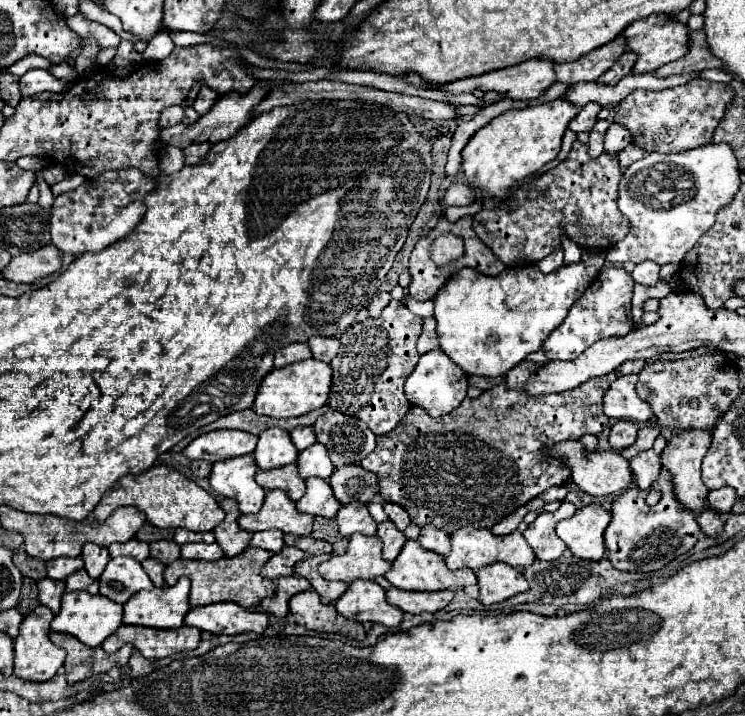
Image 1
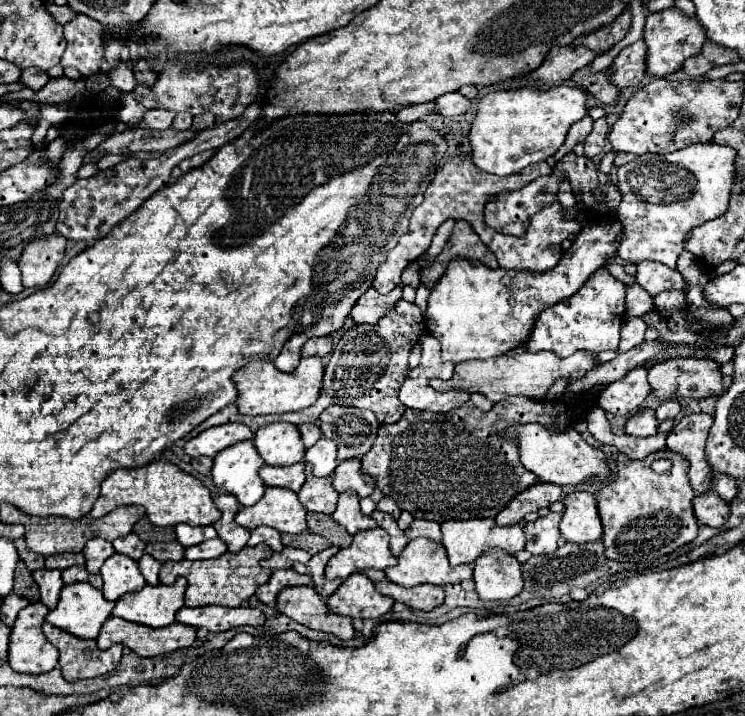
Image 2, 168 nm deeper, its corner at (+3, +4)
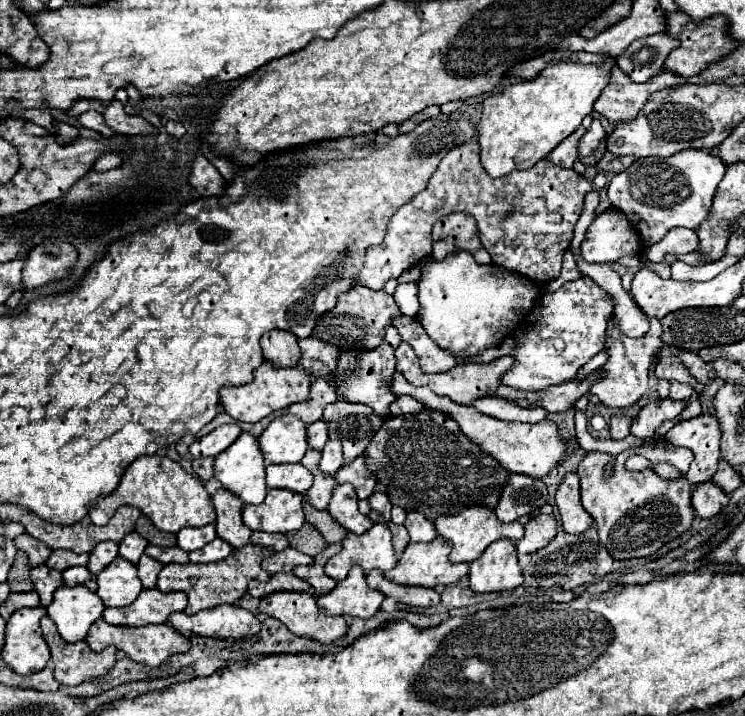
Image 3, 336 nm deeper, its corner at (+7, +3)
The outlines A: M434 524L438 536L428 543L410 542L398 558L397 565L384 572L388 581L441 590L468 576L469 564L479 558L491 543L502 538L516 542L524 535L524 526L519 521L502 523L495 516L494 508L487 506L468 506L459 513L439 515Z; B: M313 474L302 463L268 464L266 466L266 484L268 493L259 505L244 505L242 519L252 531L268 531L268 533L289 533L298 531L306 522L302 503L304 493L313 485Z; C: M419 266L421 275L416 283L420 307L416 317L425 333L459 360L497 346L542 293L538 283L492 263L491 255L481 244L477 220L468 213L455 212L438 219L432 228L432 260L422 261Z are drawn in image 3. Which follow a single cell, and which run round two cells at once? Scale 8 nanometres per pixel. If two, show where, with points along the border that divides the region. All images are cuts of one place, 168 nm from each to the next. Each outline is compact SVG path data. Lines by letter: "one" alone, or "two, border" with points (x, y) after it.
A: two, border (438, 535), (440, 534), (452, 542), (448, 557), (453, 562), (463, 561), (468, 564)
B: two, border (268, 488), (289, 488), (303, 494)
C: two, border (432, 259), (442, 259), (454, 251), (467, 251), (477, 262), (491, 263)

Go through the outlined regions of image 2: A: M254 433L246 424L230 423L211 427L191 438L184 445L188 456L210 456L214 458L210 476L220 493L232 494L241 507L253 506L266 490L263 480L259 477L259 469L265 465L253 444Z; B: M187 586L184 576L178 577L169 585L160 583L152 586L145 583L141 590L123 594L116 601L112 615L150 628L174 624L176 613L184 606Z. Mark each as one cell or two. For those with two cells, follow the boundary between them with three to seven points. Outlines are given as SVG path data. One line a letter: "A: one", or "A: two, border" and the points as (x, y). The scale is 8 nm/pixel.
A: two, border (251, 441), (243, 440), (229, 445), (219, 451), (214, 457)
B: one

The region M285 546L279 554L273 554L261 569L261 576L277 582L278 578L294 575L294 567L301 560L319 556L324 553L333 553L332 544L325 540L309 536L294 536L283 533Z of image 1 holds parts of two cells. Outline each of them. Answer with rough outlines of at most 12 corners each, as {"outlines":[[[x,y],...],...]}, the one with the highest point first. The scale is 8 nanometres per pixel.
{"outlines":[[[283,533],[286,546],[311,557],[333,553],[332,544],[309,536]],[[282,547],[261,569],[261,576],[277,582],[294,575],[294,567],[311,554]]]}

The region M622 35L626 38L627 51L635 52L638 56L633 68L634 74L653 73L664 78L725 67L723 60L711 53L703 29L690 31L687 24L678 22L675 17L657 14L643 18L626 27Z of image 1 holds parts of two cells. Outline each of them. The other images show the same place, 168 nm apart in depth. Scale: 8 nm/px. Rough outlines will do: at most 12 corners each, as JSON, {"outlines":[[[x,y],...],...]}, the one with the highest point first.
{"outlines":[[[657,14],[622,32],[634,74],[688,54],[691,31]],[[703,29],[691,31],[686,56],[655,70],[664,78],[723,69]]]}

